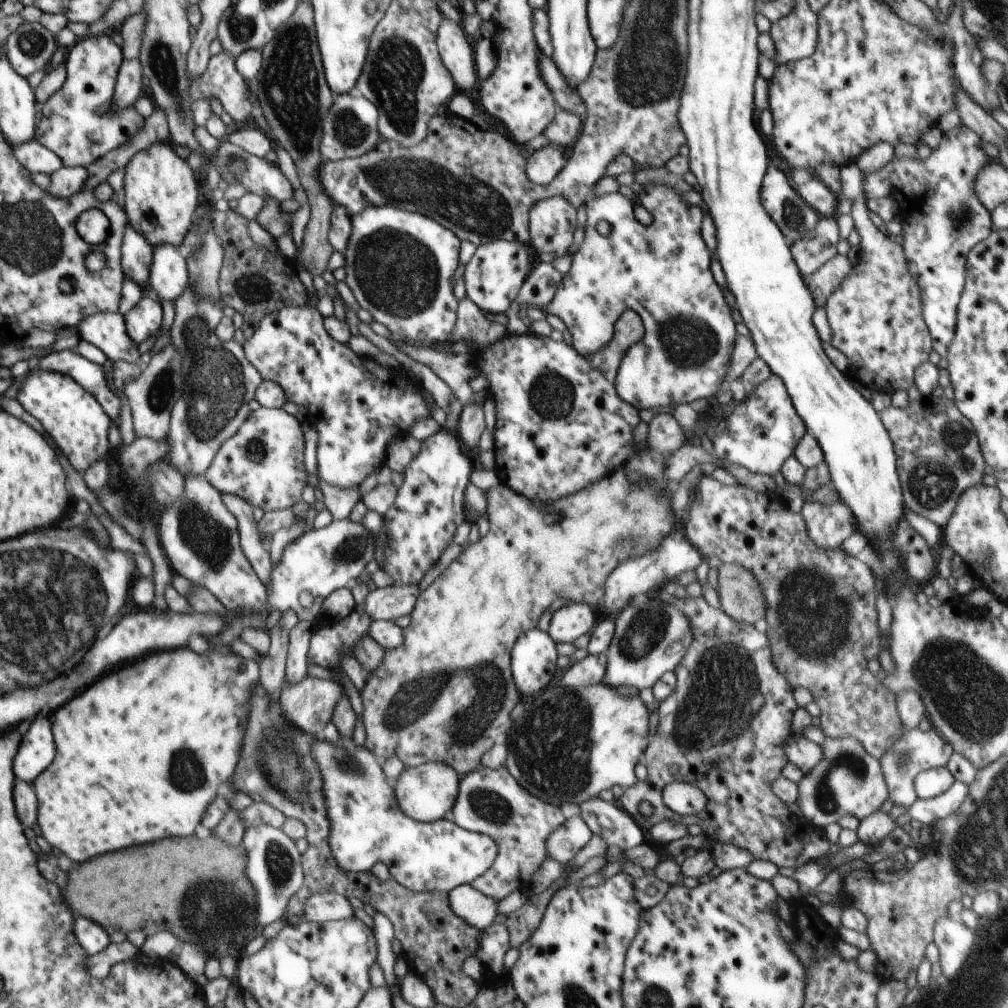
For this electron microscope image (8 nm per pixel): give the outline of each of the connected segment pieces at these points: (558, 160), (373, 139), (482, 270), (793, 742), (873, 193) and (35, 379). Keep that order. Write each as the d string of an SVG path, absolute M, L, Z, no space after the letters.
M549 143L526 159L525 173L537 185L547 185L566 164L564 149L556 143Z
M356 91L335 96L331 109L323 118L323 135L321 138L321 153L323 160L339 161L345 158L361 157L376 148L382 140L378 130L379 110Z
M500 239L477 246L474 256L465 266L463 280L467 298L486 315L506 313L517 299L520 287L531 272L530 267L526 244Z
M800 733L792 735L785 742L784 750L789 762L798 766L804 774L810 773L823 759L822 747Z
M961 124L960 127L943 134L940 146L930 153L927 160L895 156L883 169L873 173L863 173L863 193L866 200L889 196L899 206L898 219L902 225L901 235L904 237L903 249L907 265L921 288L922 316L930 331L933 349L942 358L947 358L948 347L955 335L957 310L967 274L966 256L994 228L991 212L984 208L973 189L975 176L990 162L983 151L983 146L983 140L973 130Z
M30 370L18 391L17 400L28 414L39 420L70 464L84 474L96 461L104 461L112 451L108 429L112 420L100 403L75 379L52 371Z

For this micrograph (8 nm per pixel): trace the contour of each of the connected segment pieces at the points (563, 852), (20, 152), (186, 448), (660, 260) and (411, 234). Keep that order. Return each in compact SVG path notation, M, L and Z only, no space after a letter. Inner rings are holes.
M573 815L548 836L547 856L561 865L571 861L577 852L592 838L593 832L580 815Z
M32 140L26 145L13 147L14 158L18 159L29 171L48 175L60 170L63 162L57 154L50 149L38 144L38 141Z
M189 282L189 286L174 302L175 319L170 328L171 342L183 356L183 372L186 373L185 390L173 406L169 431L166 436L169 442L169 451L166 461L175 469L186 475L204 475L212 464L220 445L227 441L243 425L251 413L248 402L255 399L255 391L263 378L251 362L246 358L243 346L236 341L222 342L216 338L215 328L223 317L223 304L214 303L211 299L204 301L199 298Z
M649 184L641 187L636 186L634 193L636 194L635 200L626 197L620 192L601 197L596 197L595 194L592 194L590 199L584 203L587 212L585 238L579 245L579 249L572 254L571 268L568 273L563 274L562 280L551 300L551 304L548 304L545 312L546 314L554 314L554 316L561 318L572 335L572 346L582 356L590 356L590 354L596 354L596 352L608 346L614 334L615 322L619 320L622 312L625 310L633 310L636 314L640 314L646 332L644 333L644 338L640 339L640 342L637 342L635 345L632 345L630 349L627 349L627 353L624 355L623 361L619 366L615 382L618 396L624 402L635 406L639 411L642 409L656 411L669 410L670 406L676 406L676 404L690 403L694 402L694 400L704 400L704 398L710 400L716 397L716 394L720 392L719 386L731 365L737 333L732 312L730 312L730 308L728 308L728 304L726 304L726 298L724 298L724 292L722 292L722 288L716 284L716 280L714 280L714 276L712 276L712 272L710 272L710 262L712 262L712 260L710 260L710 252L708 252L708 248L706 248L706 244L704 244L704 238L702 238L702 234L700 234L702 220L704 220L704 212L702 212L698 206L694 206L694 204L690 206L678 191L668 187L668 185ZM635 203L643 206L652 214L653 221L650 225L642 225L634 217ZM600 220L606 220L606 222L612 225L612 233L610 236L603 236L598 233L596 226L598 226Z
M370 206L365 208L360 214L351 216L351 235L348 241L346 250L342 253L345 258L346 270L346 284L351 288L352 294L360 304L361 308L367 310L372 316L373 320L384 324L394 337L398 337L403 341L414 341L415 343L422 343L424 348L431 348L432 345L440 347L440 351L450 349L449 336L457 321L457 310L459 307L459 300L456 298L452 288L452 276L456 272L459 265L458 252L460 252L461 240L451 230L442 226L439 222L434 222L430 217L421 214L410 214L406 210L398 210L392 206L374 207Z

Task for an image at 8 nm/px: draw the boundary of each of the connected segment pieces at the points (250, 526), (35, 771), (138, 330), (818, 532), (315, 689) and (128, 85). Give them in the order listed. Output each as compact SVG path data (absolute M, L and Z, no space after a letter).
M220 494L226 508L230 513L235 514L239 522L242 552L246 555L248 562L251 562L258 578L266 585L271 580L273 564L270 561L268 546L261 541L261 532L253 515L253 506L240 497Z
M45 716L36 717L15 758L16 774L31 785L56 756L52 724Z
M143 296L125 316L128 336L136 345L159 332L162 324L162 305L155 297Z
M842 501L829 505L805 502L799 513L812 542L825 549L838 549L846 538L857 531L852 511Z
M306 676L297 685L288 685L285 680L279 704L292 724L316 738L331 721L342 693L342 686L335 681Z
M139 58L123 60L123 64L119 68L113 96L115 109L123 109L139 100L143 92L142 76L143 68Z

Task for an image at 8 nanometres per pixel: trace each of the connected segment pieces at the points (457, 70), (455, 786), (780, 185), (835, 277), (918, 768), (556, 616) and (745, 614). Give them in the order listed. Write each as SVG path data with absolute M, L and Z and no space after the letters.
M444 17L437 30L436 42L440 58L452 75L458 91L472 90L478 80L475 52L462 26Z
M429 762L416 768L406 767L393 787L399 807L414 820L431 823L449 817L459 793L462 777L445 762Z
M773 163L769 164L761 185L762 204L787 238L788 244L792 245L793 242L804 238L808 231L814 230L821 216L790 186L784 171L778 169Z
M838 253L811 275L807 287L815 302L815 310L824 308L832 291L840 286L853 268L848 255Z
M903 727L903 733L899 740L887 751L884 751L883 757L879 759L889 799L893 804L909 809L919 798L914 786L916 775L928 769L946 767L953 751L953 746L945 741L935 728L922 731L918 727L911 729Z
M571 602L551 614L548 634L555 643L571 642L588 634L597 624L589 604Z
M723 563L718 569L718 588L716 589L721 602L721 609L735 621L751 625L758 620L764 620L767 612L767 602L756 577L743 566Z

